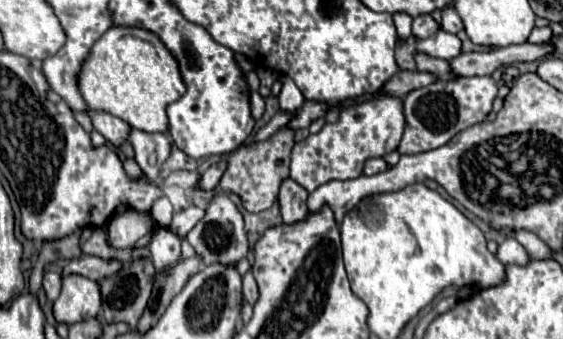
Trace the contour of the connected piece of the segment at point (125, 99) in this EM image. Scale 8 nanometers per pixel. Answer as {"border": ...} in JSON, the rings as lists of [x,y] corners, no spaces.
{"border":[[[109,28],[91,48],[77,74],[89,110],[113,114],[143,132],[167,132],[165,108],[185,94],[179,66],[161,40],[143,28]]]}

